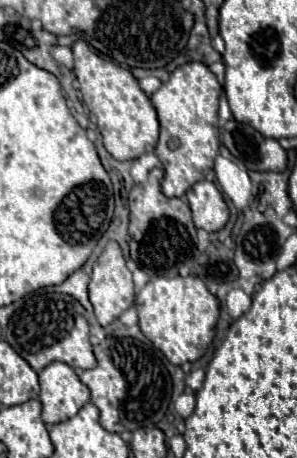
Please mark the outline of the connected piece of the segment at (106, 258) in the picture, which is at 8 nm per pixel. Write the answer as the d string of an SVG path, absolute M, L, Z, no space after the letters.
M108 242L94 264L90 282L90 302L100 326L112 324L134 304L134 282L118 242Z

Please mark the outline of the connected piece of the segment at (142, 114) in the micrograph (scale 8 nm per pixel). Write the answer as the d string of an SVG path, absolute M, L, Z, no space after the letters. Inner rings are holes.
M76 40L74 52L74 72L80 82L80 92L90 114L96 116L96 126L104 136L104 148L116 160L134 160L142 154L154 152L158 140L158 118L150 98L140 90L138 80L130 70L120 68L92 52L84 40Z

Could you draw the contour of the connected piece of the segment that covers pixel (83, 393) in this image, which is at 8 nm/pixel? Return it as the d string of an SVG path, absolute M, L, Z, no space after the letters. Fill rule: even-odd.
M52 362L40 376L40 402L42 420L46 424L58 424L78 414L78 410L90 402L90 390L80 382L76 372L64 362Z

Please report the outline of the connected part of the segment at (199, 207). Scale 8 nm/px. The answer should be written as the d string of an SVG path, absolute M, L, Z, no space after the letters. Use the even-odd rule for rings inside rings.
M208 180L196 182L186 192L186 198L190 202L196 228L202 228L206 232L216 232L228 222L230 210L214 182Z

